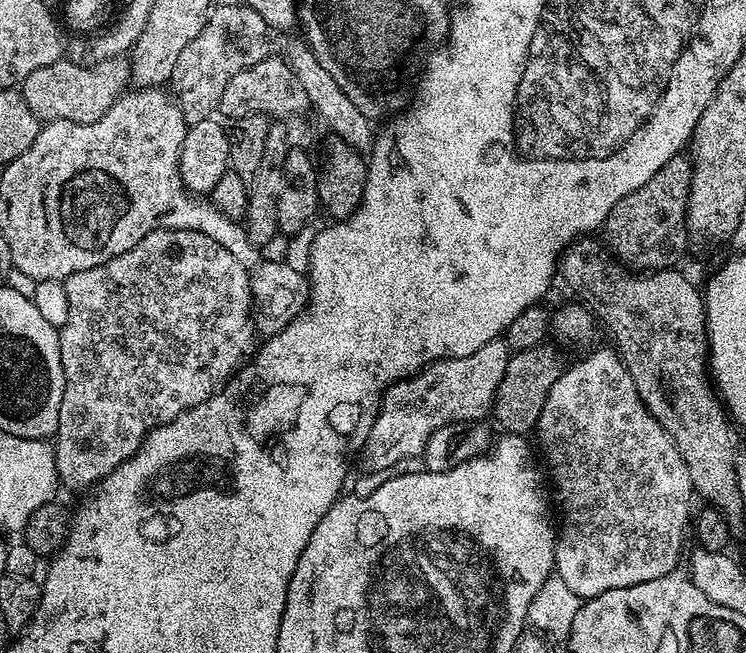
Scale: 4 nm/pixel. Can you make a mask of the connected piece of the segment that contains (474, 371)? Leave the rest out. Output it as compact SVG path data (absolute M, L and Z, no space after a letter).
M497 338L495 340L491 340L490 342L486 342L486 346L481 346L481 348L479 350L474 350L474 354L466 354L462 358L450 358L449 360L435 360L434 363L429 364L428 367L424 369L424 371L418 372L414 376L409 376L407 380L398 380L398 381L396 381L396 383L391 384L391 386L388 387L388 391L384 393L382 399L381 399L380 412L374 418L374 426L370 426L370 434L366 438L366 442L364 443L363 448L361 448L358 453L358 460L360 459L361 462L364 463L365 466L368 467L369 470L372 472L384 472L385 471L384 473L387 473L389 470L392 470L392 469L387 470L387 468L394 467L395 464L399 462L399 460L408 460L411 458L411 456L419 457L421 455L421 453L423 453L423 451L424 451L424 447L426 446L426 442L428 441L428 435L431 432L433 432L434 430L438 430L439 428L441 428L442 426L446 426L447 424L459 424L461 422L467 422L470 420L484 420L485 417L487 417L489 415L489 413L491 413L491 411L492 411L492 404L496 400L496 387L499 386L499 384L502 382L502 374L506 374L506 366L508 365L509 355L510 355L510 349L509 349L507 343L505 343L505 341L503 339Z

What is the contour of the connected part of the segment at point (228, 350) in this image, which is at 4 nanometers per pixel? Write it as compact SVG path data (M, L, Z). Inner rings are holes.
M159 228L150 234L146 234L146 238L142 238L142 242L138 242L138 246L134 246L134 250L126 250L126 254L118 254L114 258L110 258L106 262L102 262L102 266L90 266L90 270L78 270L74 274L70 274L63 280L63 286L66 290L66 302L70 302L70 314L68 321L64 323L64 327L59 329L60 334L60 353L62 354L62 374L64 375L64 389L62 390L62 410L58 410L58 430L54 437L54 447L56 449L56 473L60 476L60 484L68 488L88 488L100 483L111 474L115 468L122 462L126 462L132 455L140 449L140 444L144 441L144 437L152 432L158 426L168 424L174 418L178 418L178 414L182 414L187 408L198 406L206 398L210 398L213 392L217 391L221 386L228 383L245 363L252 359L258 347L258 333L256 325L253 323L254 303L252 298L252 277L249 269L242 266L242 262L238 262L238 258L234 258L234 254L230 254L230 250L226 250L226 246L218 246L218 242L214 242L214 238L206 238L206 234L195 232L194 230L170 230L169 228Z

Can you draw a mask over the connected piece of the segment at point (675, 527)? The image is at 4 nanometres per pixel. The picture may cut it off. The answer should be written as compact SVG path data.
M600 348L577 364L565 367L546 394L534 436L540 439L551 487L556 487L555 503L560 503L554 572L574 594L591 598L606 590L638 586L677 571L684 527L689 527L688 511L694 501L690 470L686 470L686 462L682 462L682 454L678 454L670 434L662 430L642 402L634 378L630 378L615 351Z

